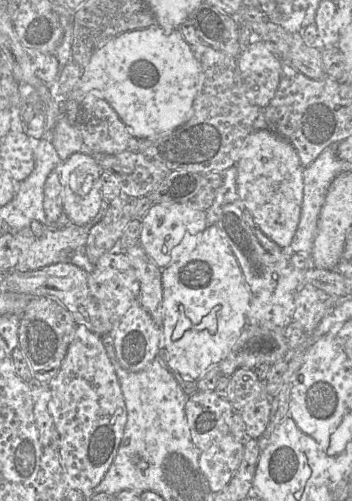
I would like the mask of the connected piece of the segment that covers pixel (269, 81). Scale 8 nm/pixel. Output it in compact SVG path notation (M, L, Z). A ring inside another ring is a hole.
M263 41L243 48L237 58L245 95L260 109L264 109L275 96L282 63L270 46Z

